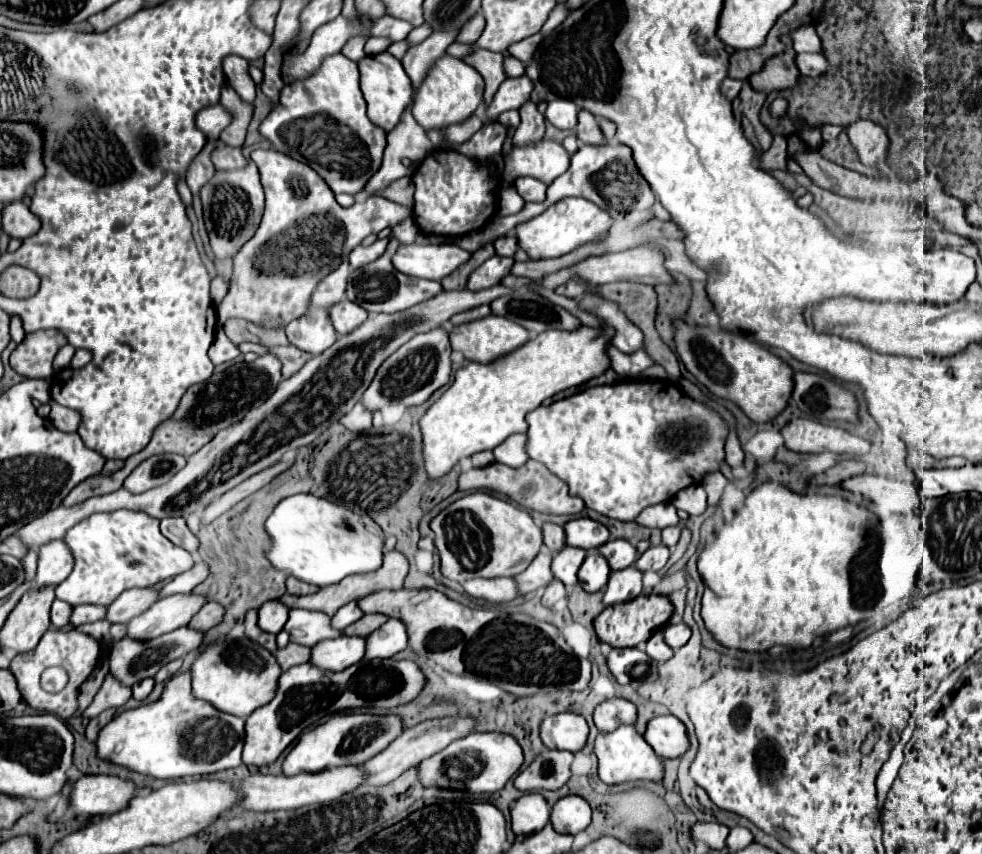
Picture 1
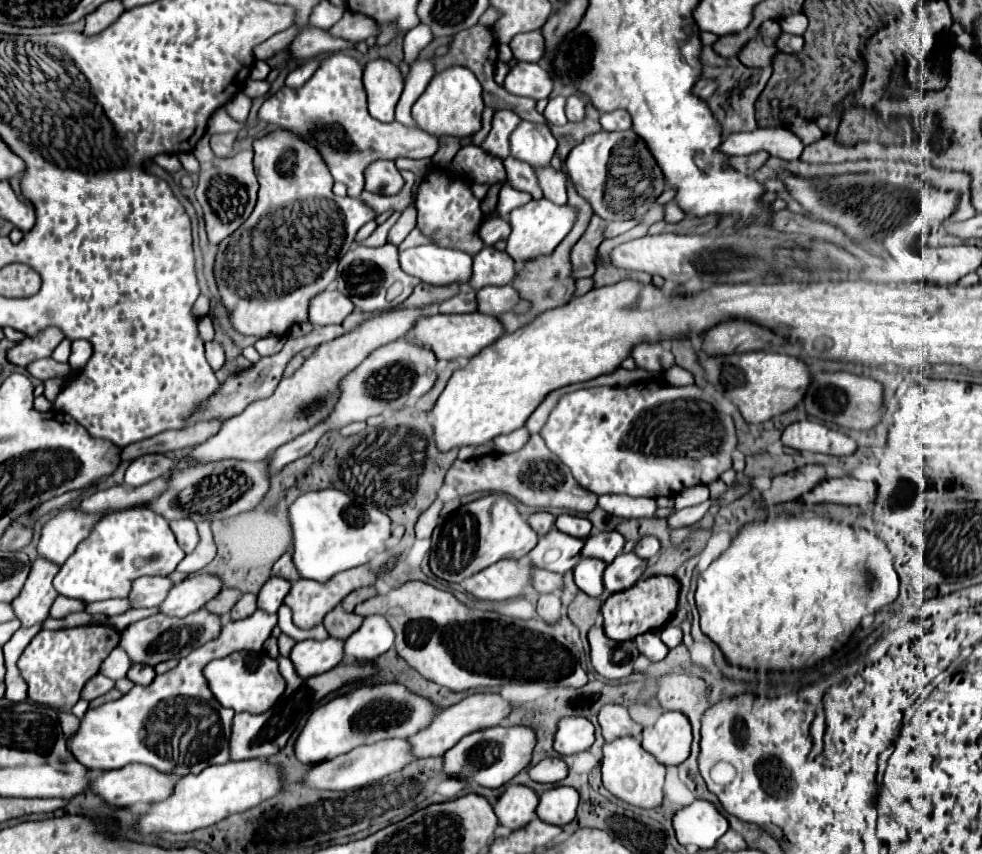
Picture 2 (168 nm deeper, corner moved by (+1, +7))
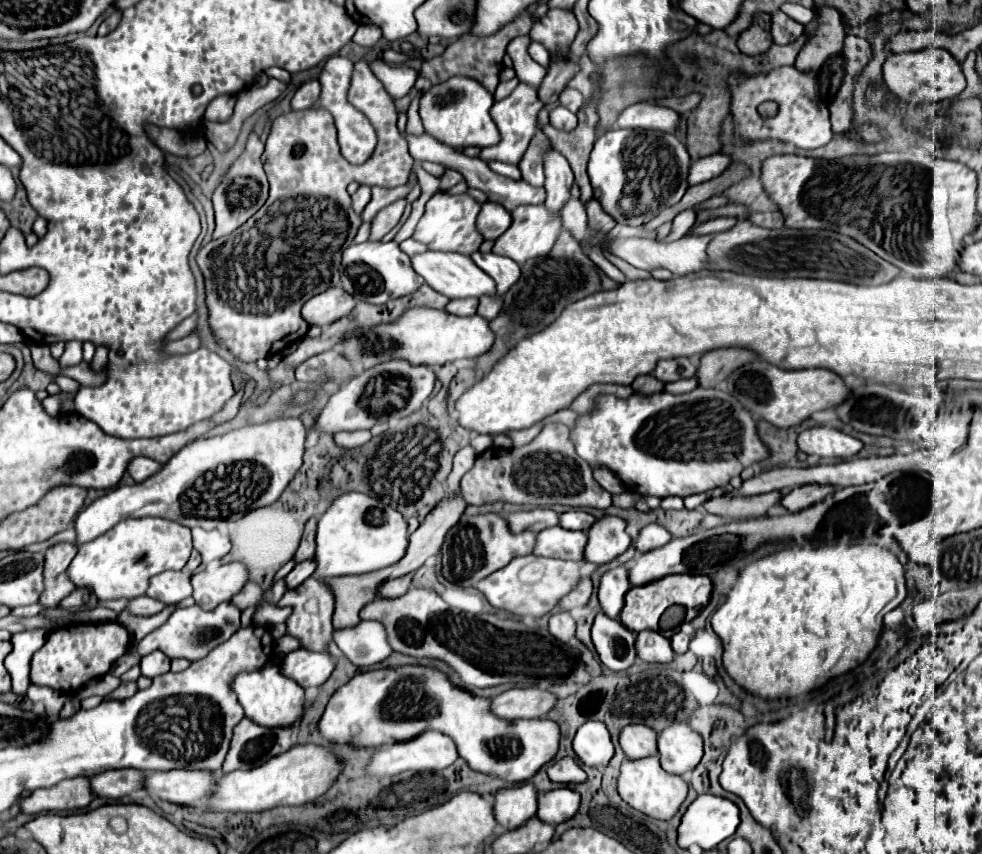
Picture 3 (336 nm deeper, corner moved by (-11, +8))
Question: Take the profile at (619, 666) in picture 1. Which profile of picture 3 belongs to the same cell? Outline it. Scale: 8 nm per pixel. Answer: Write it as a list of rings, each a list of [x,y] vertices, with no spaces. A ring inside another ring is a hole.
[[[600,612],[592,626],[592,642],[606,668],[612,672],[624,672],[636,662],[636,636],[624,628],[616,618],[608,618]]]

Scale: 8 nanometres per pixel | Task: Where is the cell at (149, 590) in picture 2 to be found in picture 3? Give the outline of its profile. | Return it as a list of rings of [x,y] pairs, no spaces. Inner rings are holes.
[[[166,570],[162,574],[152,576],[148,592],[150,598],[156,598],[160,602],[168,604],[176,604],[188,596],[192,596],[192,584],[190,584],[190,574],[186,572],[174,572],[174,570]]]

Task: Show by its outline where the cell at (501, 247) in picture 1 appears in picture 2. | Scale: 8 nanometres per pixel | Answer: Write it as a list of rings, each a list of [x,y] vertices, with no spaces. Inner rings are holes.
[[[496,215],[484,219],[482,225],[480,225],[480,229],[478,229],[478,235],[484,241],[484,245],[494,245],[496,241],[506,239],[508,233],[510,233],[508,221],[504,221],[502,217],[496,217]]]

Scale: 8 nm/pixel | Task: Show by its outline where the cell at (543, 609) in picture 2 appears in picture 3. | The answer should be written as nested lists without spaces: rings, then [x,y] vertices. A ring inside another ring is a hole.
[[[556,610],[554,614],[550,614],[550,634],[562,642],[568,642],[570,636],[574,636],[576,630],[576,622],[570,616],[570,612],[566,610]]]

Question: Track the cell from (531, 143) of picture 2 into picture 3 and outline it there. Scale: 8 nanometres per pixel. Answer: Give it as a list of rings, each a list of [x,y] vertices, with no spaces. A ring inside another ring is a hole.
[[[548,148],[542,158],[544,158],[544,174],[546,174],[544,188],[548,192],[546,206],[558,212],[570,196],[574,174],[570,170],[568,160],[564,160],[564,156],[556,152],[556,148]]]

